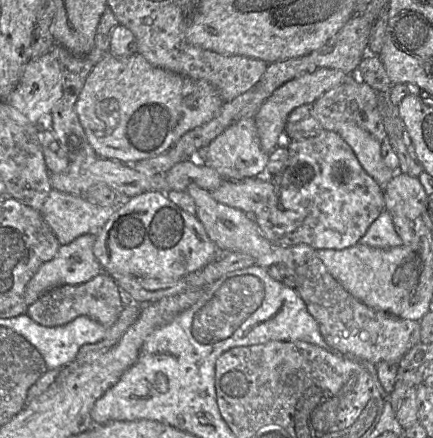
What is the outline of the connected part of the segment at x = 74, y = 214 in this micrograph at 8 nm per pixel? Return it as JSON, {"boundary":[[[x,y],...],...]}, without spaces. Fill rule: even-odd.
{"boundary":[[[52,189],[40,210],[42,216],[61,245],[66,245],[87,233],[98,233],[108,219],[131,198],[124,194],[117,194],[114,203],[109,206],[99,206],[91,203],[84,196]]]}

